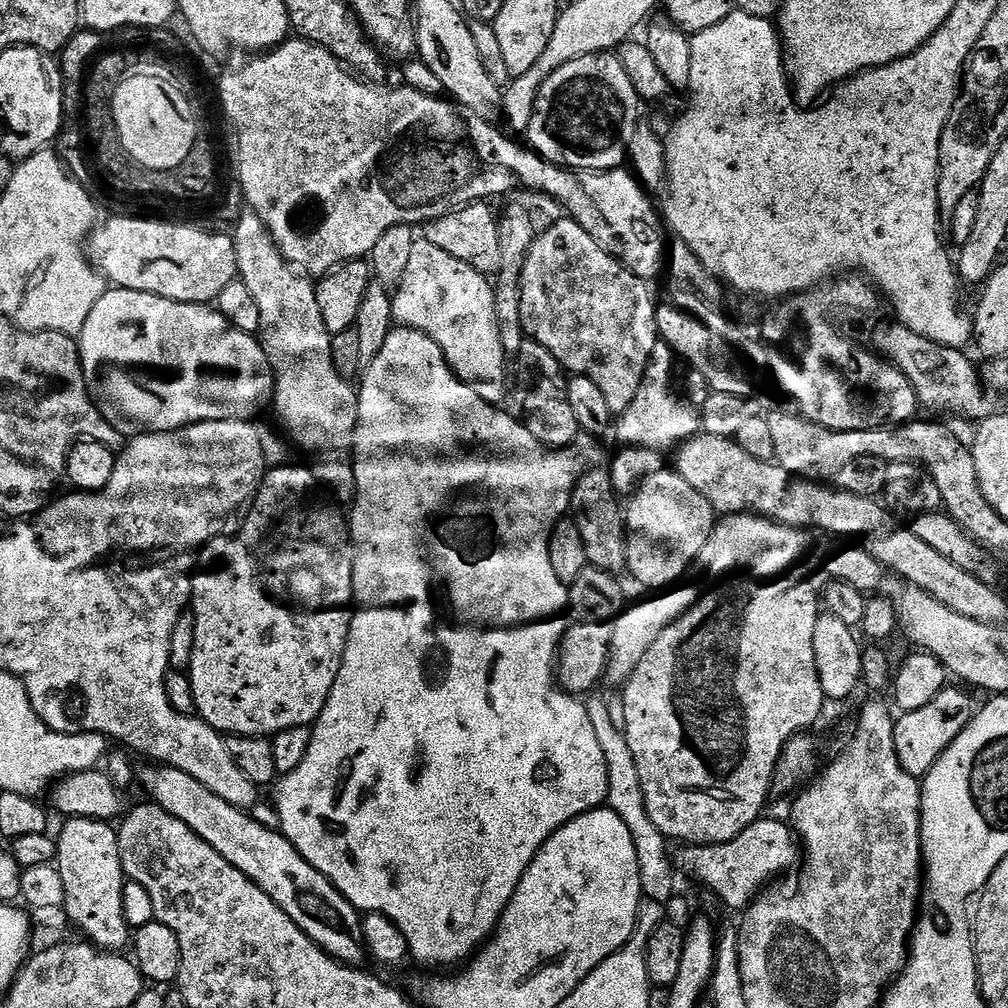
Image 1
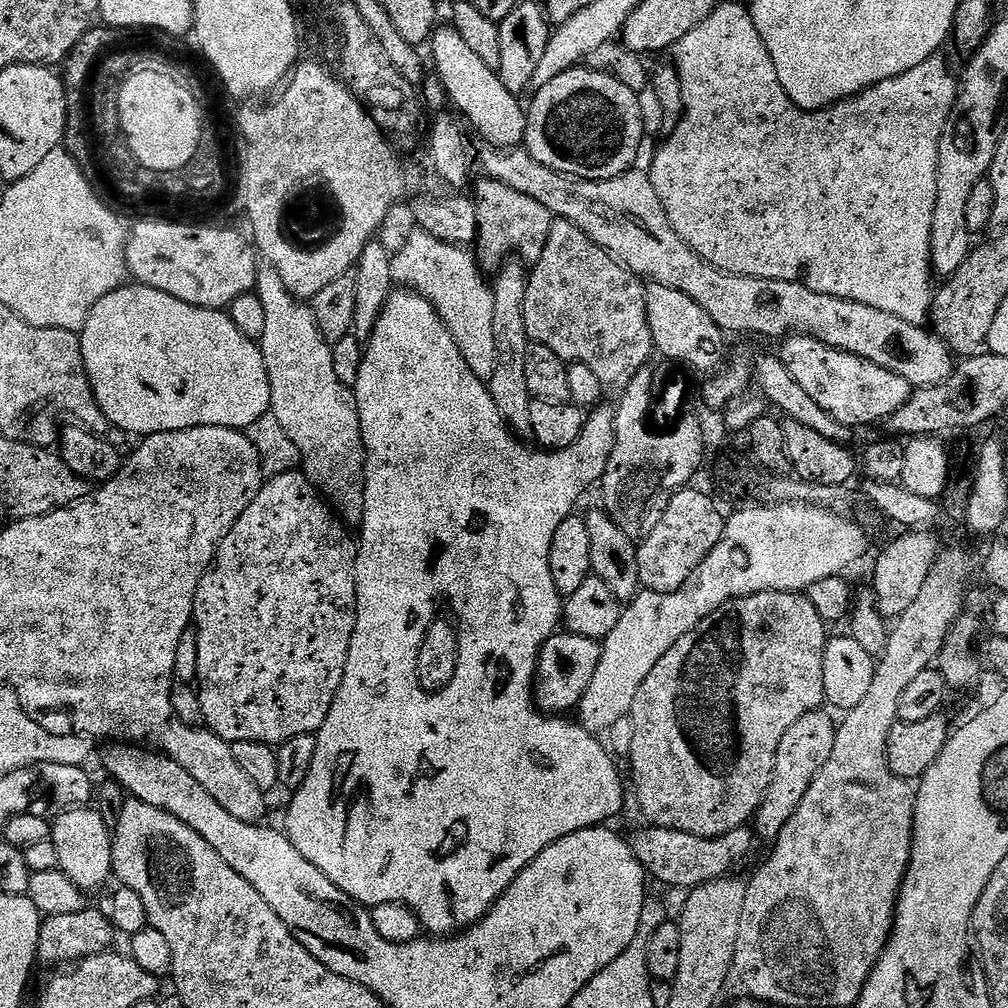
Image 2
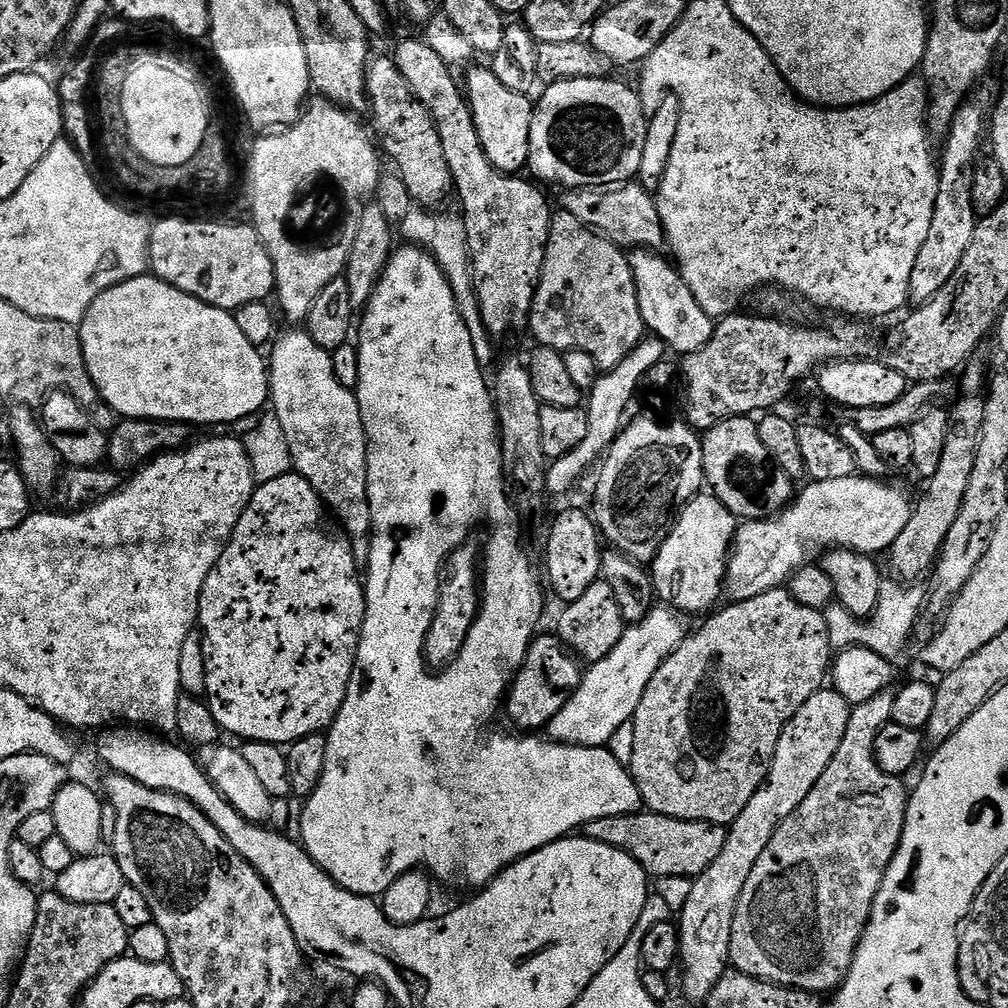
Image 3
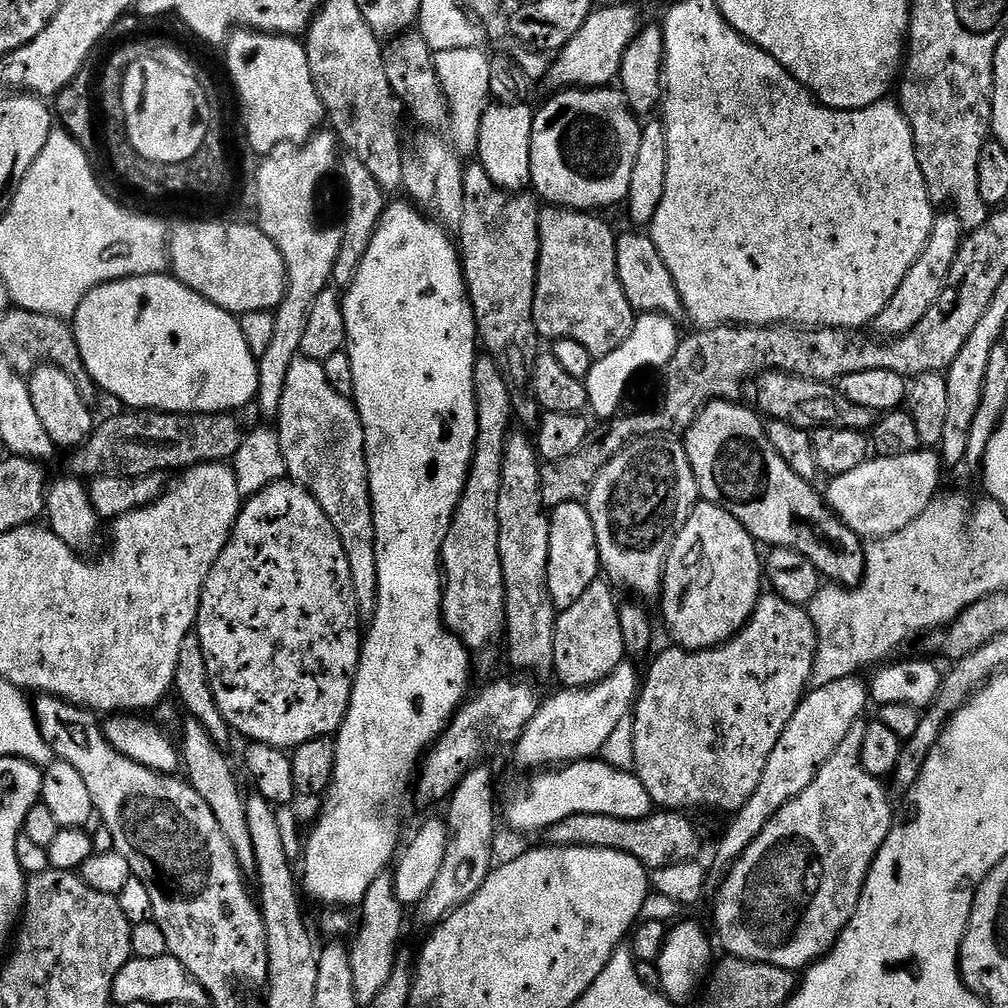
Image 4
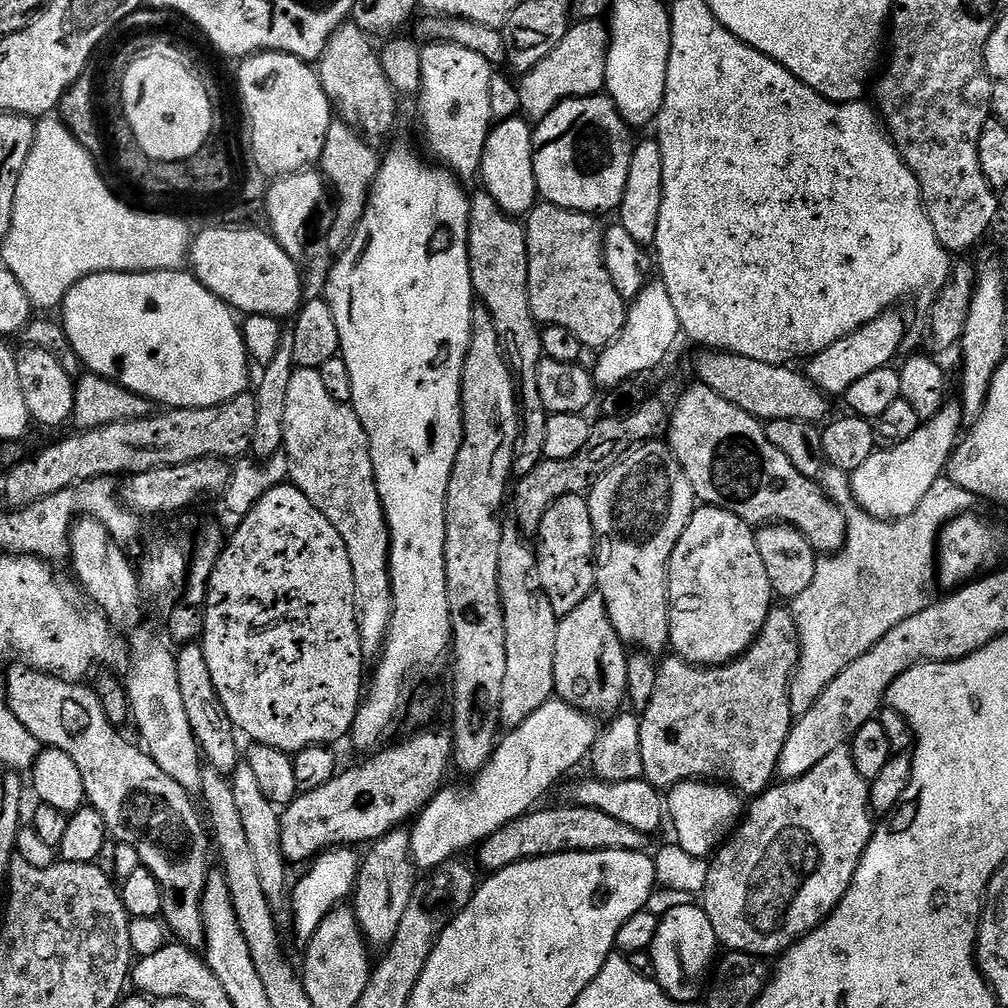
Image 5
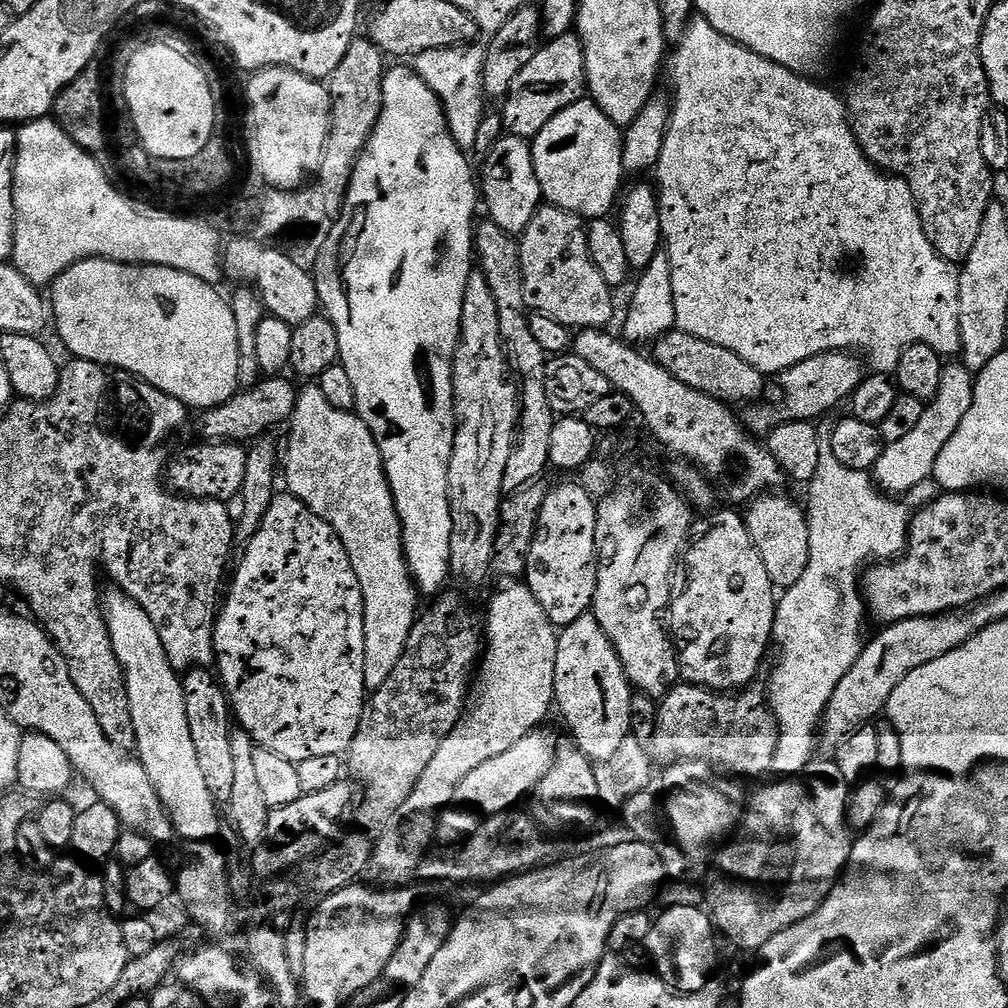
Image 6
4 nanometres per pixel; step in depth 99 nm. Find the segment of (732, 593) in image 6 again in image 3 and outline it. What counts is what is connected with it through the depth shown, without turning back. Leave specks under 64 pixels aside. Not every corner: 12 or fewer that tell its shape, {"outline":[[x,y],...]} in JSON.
{"outline":[[717,496],[679,509],[650,565],[655,595],[711,613],[738,517]]}

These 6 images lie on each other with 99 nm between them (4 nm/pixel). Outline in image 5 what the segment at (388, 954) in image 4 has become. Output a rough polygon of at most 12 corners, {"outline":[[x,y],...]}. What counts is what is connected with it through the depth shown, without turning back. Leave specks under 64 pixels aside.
{"outline":[[407,831],[362,856],[354,911],[384,950],[418,883]]}

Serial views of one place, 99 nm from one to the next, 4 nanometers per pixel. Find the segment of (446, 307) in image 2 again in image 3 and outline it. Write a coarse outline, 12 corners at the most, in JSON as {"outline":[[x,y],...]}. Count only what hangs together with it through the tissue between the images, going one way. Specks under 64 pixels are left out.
{"outline":[[414,210],[409,245],[436,259],[482,366],[492,360],[463,219]]}

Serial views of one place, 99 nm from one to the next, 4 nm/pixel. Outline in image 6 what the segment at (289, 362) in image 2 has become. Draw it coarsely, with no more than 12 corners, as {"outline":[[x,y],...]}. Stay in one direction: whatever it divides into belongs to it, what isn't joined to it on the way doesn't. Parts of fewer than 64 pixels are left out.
{"outline":[[319,386],[296,397],[287,491],[338,534],[377,692],[418,589],[374,434]]}

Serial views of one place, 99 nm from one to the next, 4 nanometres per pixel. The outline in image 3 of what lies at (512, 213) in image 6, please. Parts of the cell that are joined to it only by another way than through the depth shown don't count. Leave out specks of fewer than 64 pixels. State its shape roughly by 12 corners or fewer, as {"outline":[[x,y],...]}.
{"outline":[[472,68],[468,104],[500,172],[528,168],[533,101]]}

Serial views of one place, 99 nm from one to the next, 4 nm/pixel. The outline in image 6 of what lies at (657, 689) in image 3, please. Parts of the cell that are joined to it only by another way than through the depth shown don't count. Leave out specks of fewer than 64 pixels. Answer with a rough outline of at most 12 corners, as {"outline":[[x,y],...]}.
{"outline":[[677,683],[653,761],[769,775],[780,727],[767,691]]}

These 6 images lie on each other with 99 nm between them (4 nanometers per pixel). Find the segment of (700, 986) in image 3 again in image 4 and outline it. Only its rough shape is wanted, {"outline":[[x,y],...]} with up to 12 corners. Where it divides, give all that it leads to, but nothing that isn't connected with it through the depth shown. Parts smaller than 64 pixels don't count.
{"outline":[[859,675],[794,710],[716,860],[731,866],[861,723]]}

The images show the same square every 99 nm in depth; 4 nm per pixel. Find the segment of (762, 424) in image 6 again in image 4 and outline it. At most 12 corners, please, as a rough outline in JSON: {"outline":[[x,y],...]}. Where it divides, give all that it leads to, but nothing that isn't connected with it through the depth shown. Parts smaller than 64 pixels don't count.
{"outline":[[955,212],[933,219],[930,238],[870,328],[912,332],[948,285],[966,235]]}

